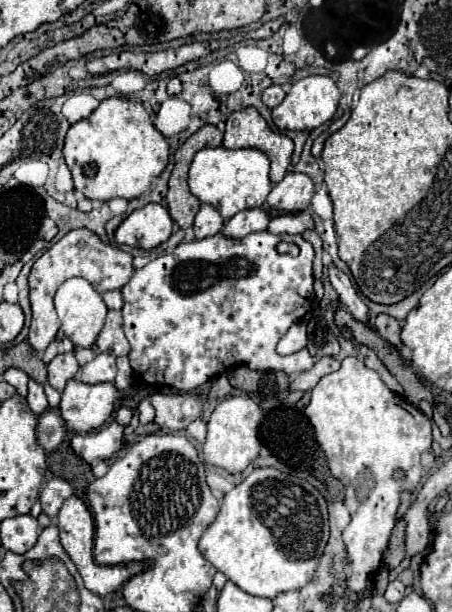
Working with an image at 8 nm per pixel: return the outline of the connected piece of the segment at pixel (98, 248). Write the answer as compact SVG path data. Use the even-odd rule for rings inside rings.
M73 230L65 234L59 242L55 242L35 264L29 274L29 286L31 286L31 308L33 308L33 320L29 326L29 344L37 350L43 352L53 340L57 330L61 329L61 322L58 316L55 316L53 308L53 296L55 290L67 280L81 276L87 282L93 284L93 288L103 294L107 290L123 288L131 276L133 276L133 256L123 252L121 248L115 248L111 244L103 244L93 232L89 230Z

